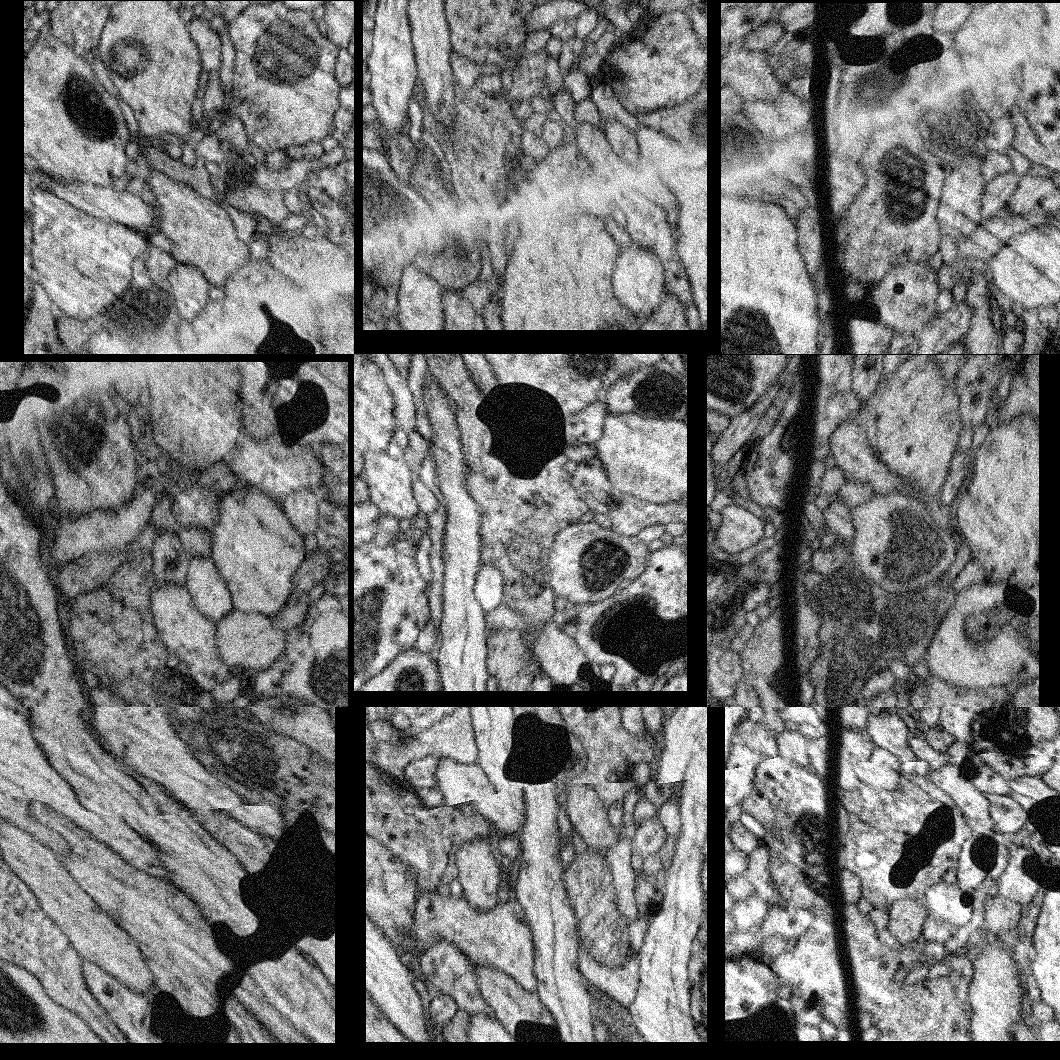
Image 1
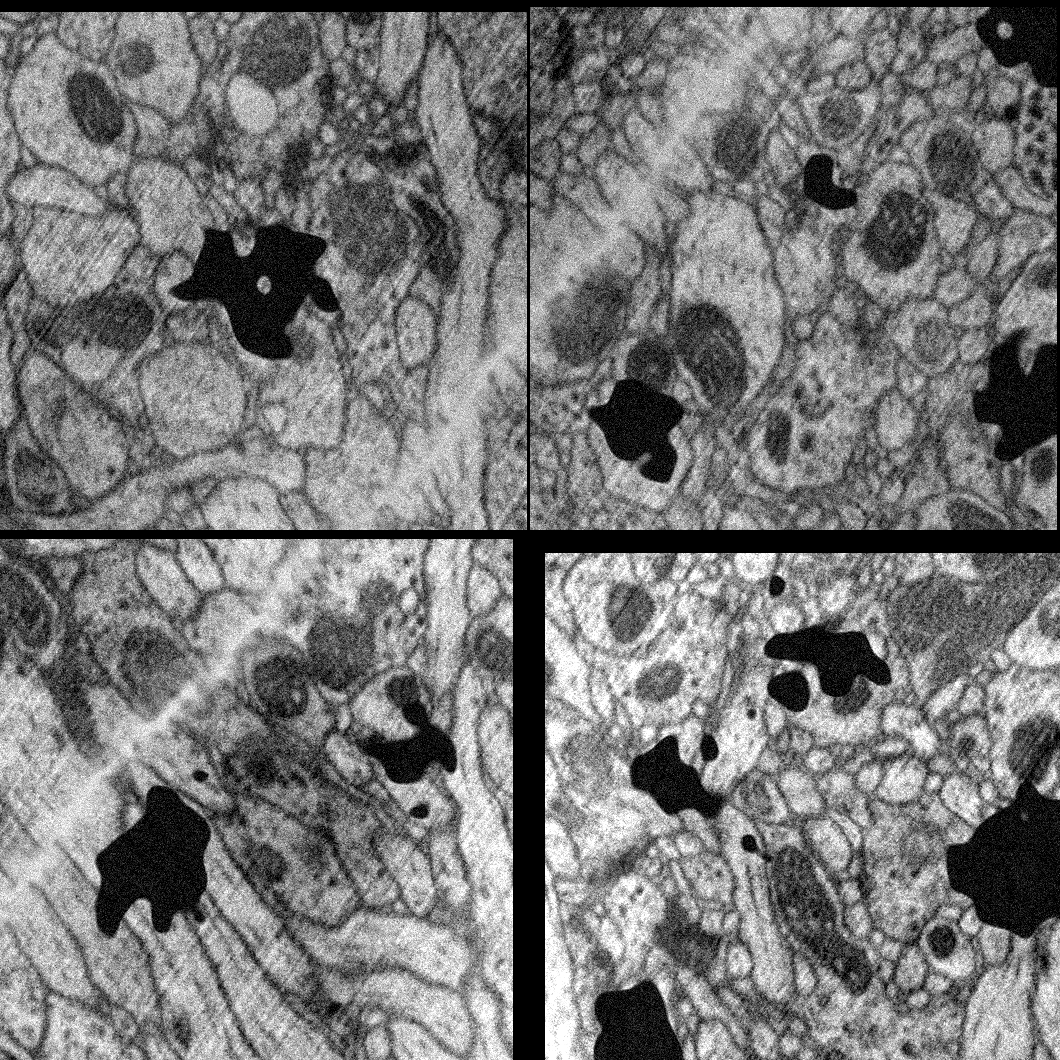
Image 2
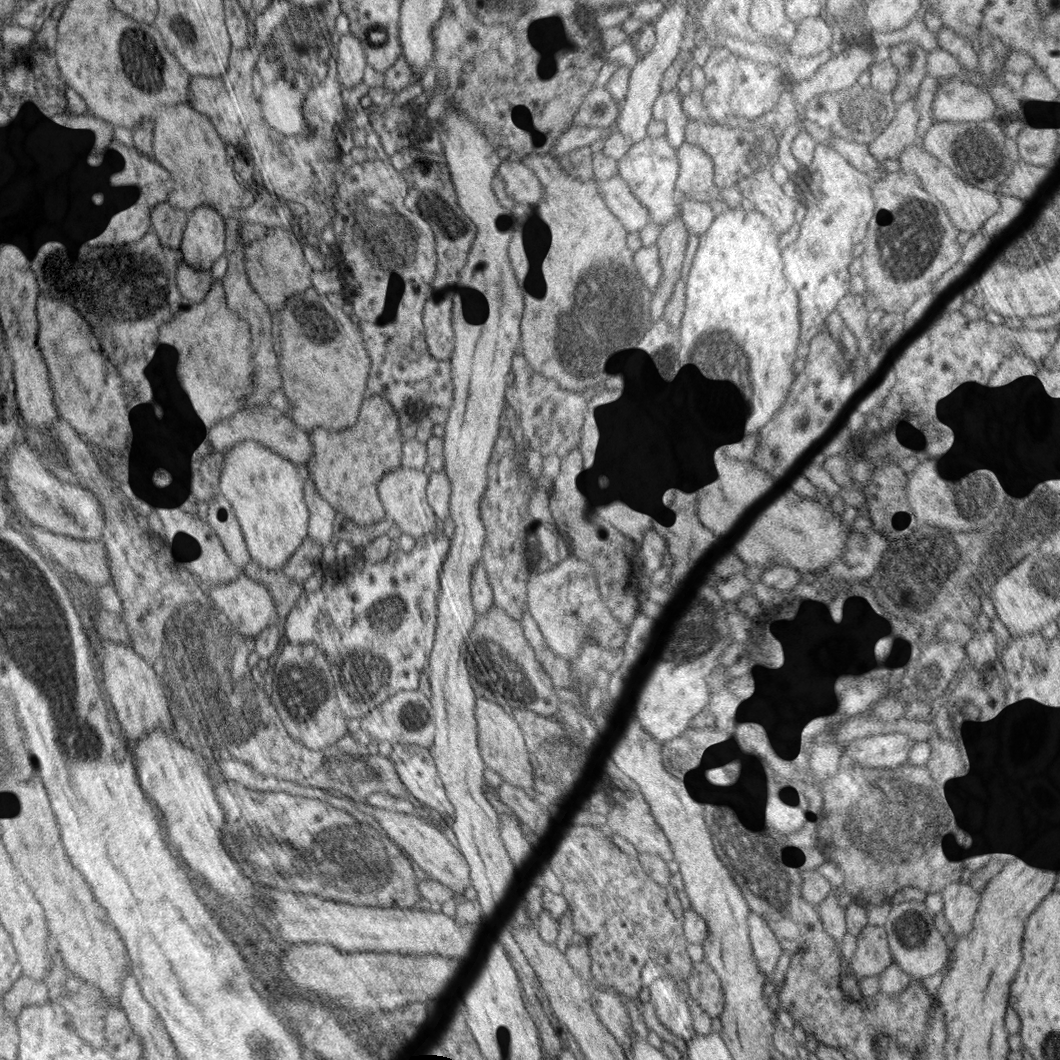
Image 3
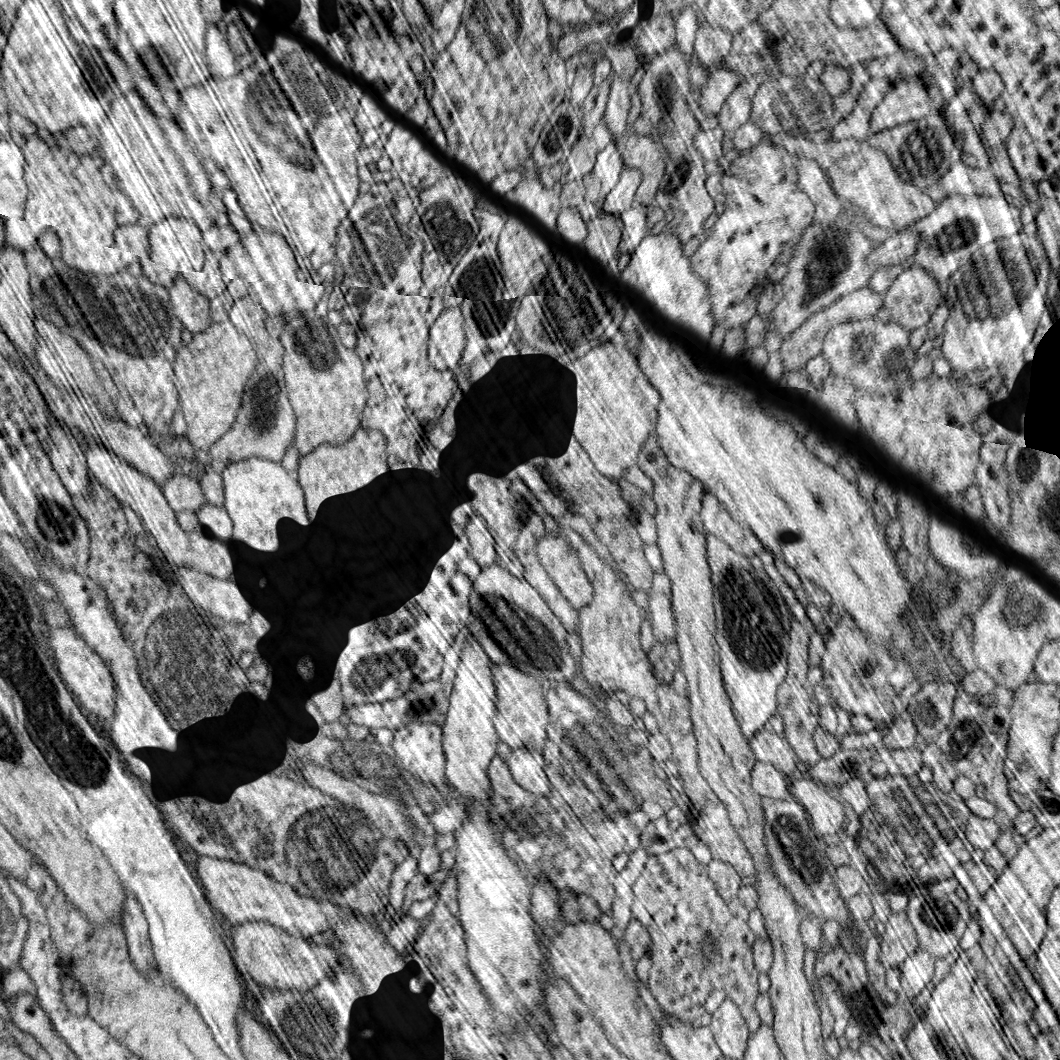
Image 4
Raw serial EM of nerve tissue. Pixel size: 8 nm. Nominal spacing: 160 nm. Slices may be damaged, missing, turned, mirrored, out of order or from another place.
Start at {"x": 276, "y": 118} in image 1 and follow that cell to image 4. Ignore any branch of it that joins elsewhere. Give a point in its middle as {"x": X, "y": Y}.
{"x": 303, "y": 204}

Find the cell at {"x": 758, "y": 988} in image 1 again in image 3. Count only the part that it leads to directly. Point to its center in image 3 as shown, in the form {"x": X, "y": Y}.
{"x": 667, "y": 999}

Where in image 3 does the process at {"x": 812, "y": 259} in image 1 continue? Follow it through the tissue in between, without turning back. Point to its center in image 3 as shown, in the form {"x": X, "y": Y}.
{"x": 768, "y": 199}

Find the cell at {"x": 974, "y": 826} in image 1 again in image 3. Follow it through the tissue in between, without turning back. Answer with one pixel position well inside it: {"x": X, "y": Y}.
{"x": 944, "y": 760}

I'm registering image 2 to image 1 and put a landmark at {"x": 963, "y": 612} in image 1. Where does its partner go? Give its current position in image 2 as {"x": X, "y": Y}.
{"x": 1040, "y": 597}

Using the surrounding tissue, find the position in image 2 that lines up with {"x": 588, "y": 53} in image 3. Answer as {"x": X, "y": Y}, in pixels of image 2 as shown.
{"x": 564, "y": 47}

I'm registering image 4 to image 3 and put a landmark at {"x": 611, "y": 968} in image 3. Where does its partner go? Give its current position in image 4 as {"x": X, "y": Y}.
{"x": 677, "y": 996}

